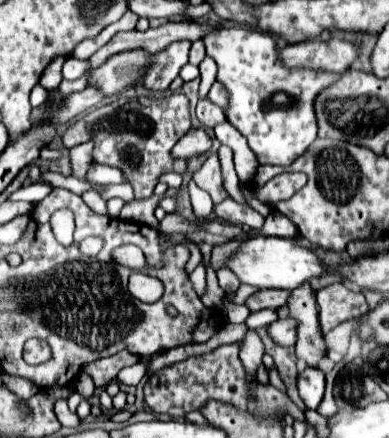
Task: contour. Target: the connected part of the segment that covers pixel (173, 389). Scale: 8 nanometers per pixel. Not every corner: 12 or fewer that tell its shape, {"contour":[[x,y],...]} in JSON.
{"contour":[[241,343],[221,345],[151,373],[155,413],[181,419],[211,399],[291,411],[271,385],[247,397]]}

